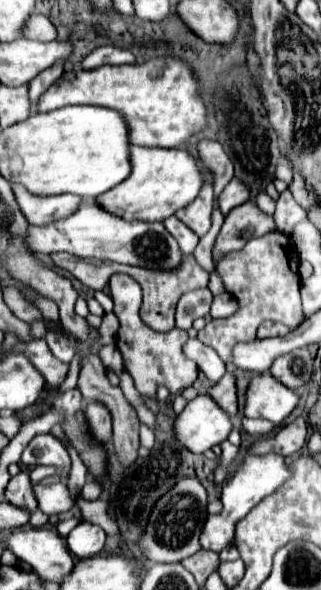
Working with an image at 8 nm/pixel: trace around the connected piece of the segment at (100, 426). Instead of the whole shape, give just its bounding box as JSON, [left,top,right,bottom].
[87,402,111,442]

